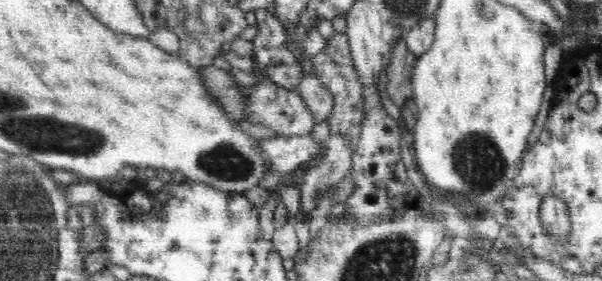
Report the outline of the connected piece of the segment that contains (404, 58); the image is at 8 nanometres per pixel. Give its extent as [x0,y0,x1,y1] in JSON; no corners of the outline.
[386,36,418,108]

